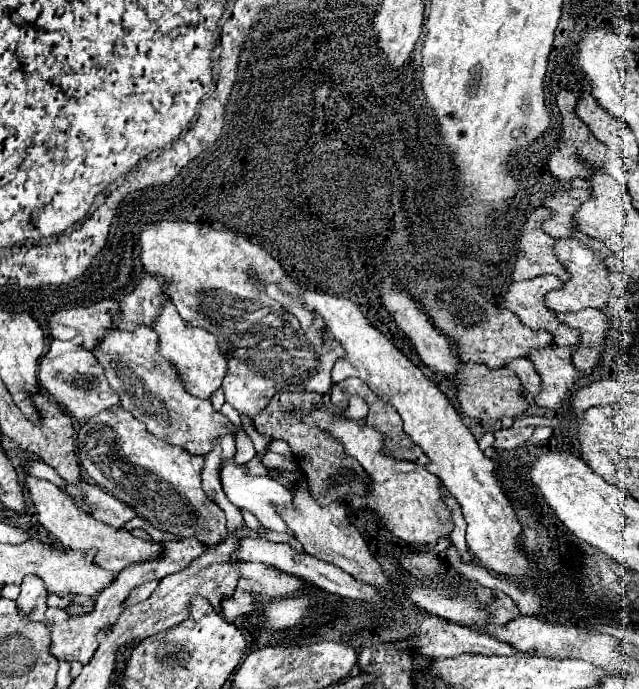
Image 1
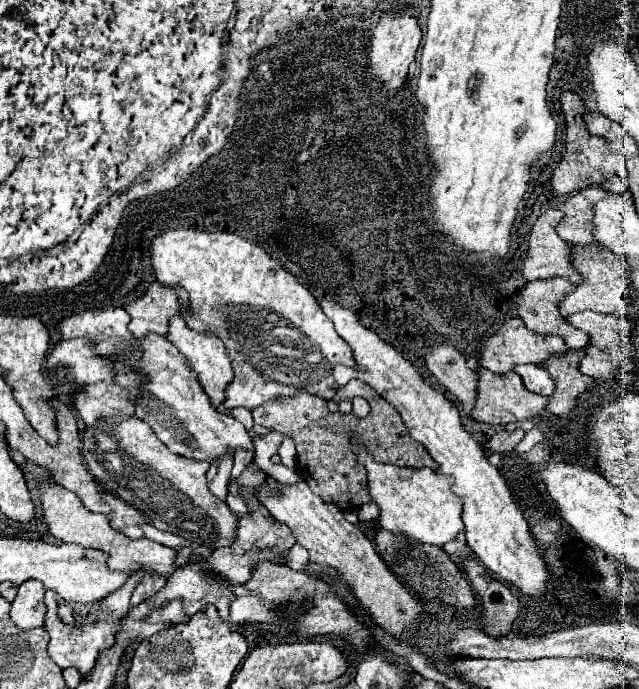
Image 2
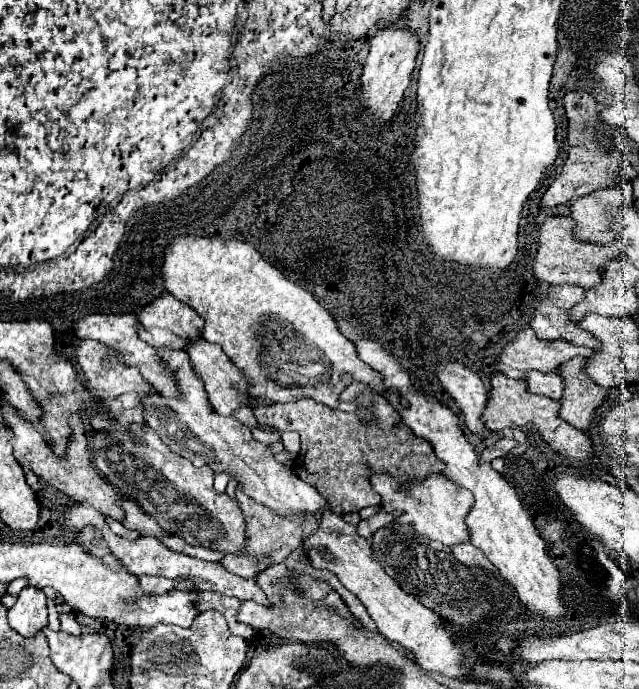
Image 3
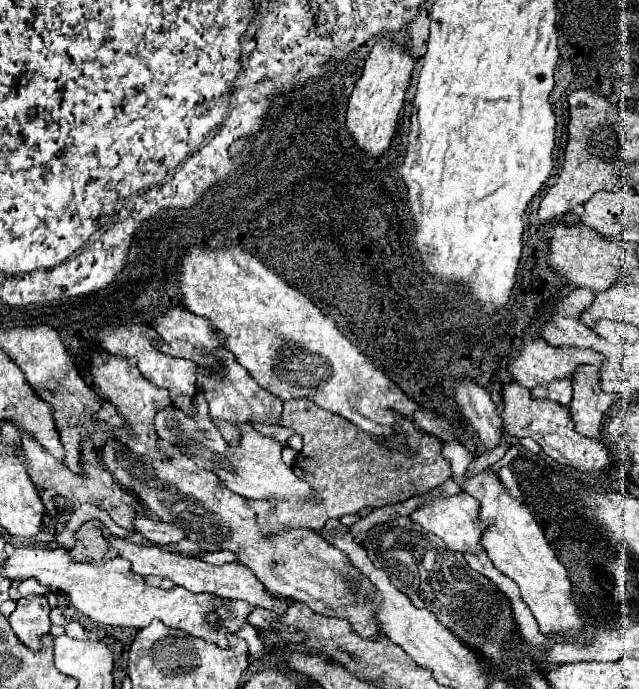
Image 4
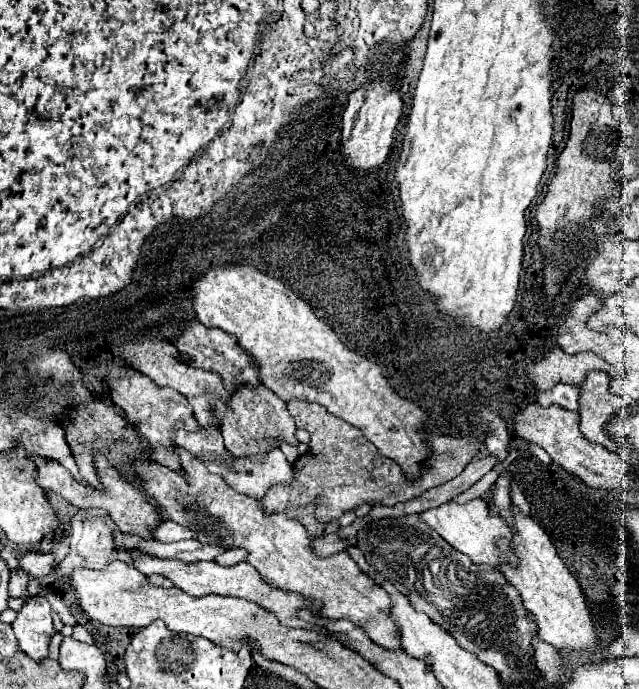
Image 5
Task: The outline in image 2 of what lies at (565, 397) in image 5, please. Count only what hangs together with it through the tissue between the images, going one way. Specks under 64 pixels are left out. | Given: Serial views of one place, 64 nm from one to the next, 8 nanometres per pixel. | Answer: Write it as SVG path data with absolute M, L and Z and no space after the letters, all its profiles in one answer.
M516 364L516 374L522 376L524 386L530 392L542 394L542 396L550 396L554 390L554 380L548 376L548 372L544 372L544 368L540 366L532 366L532 364Z

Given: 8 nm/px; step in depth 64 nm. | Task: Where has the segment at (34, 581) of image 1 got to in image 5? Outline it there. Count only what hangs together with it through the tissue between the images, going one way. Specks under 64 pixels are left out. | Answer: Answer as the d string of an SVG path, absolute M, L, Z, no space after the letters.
M44 596L26 598L26 604L18 610L12 630L18 638L18 646L34 660L48 656L48 642L56 634L50 616L50 602Z

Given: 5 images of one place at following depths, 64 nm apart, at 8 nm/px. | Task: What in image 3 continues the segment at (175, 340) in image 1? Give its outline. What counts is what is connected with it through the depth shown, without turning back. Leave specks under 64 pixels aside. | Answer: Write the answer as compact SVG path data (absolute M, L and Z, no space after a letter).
M196 338L196 340L190 340L186 344L186 354L190 356L194 368L196 368L196 374L200 376L200 380L204 382L204 388L208 392L208 400L210 400L210 406L214 408L214 412L222 414L222 416L230 416L234 408L242 406L242 404L248 404L246 400L246 394L244 394L244 388L246 388L246 378L244 374L230 362L230 358L224 354L222 346L220 344L212 344L204 338Z

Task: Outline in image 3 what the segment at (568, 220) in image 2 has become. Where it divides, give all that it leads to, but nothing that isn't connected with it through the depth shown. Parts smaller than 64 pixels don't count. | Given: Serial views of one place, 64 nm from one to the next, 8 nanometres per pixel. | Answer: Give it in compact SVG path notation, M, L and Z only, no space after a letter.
M602 188L596 190L590 196L580 196L578 202L570 204L570 218L574 220L574 236L580 242L590 242L590 244L606 244L610 238L604 234L606 230L606 218L604 214L604 206L614 206L614 204L622 204L622 190L620 188Z

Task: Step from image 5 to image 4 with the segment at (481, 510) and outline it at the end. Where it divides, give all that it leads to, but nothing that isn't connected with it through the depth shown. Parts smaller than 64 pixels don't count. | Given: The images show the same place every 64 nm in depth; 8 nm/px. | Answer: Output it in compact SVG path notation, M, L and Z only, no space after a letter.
M458 492L454 496L428 496L424 504L418 506L418 510L414 510L410 514L410 518L420 524L426 532L436 534L440 540L444 540L444 544L452 550L464 552L478 552L482 550L480 546L480 536L484 530L482 522L476 522L476 514L480 510L480 504L474 496L470 496L468 492Z

